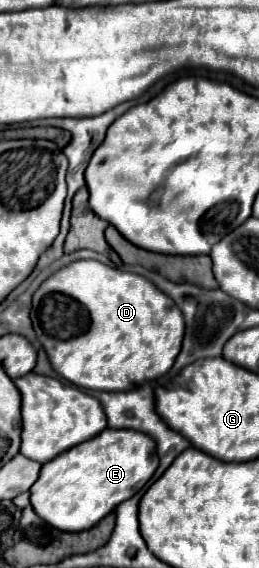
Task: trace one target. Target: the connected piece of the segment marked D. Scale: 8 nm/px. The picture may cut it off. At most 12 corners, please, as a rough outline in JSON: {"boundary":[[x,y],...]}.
{"boundary":[[73,261],[33,295],[53,369],[129,391],[185,329],[149,279]]}

